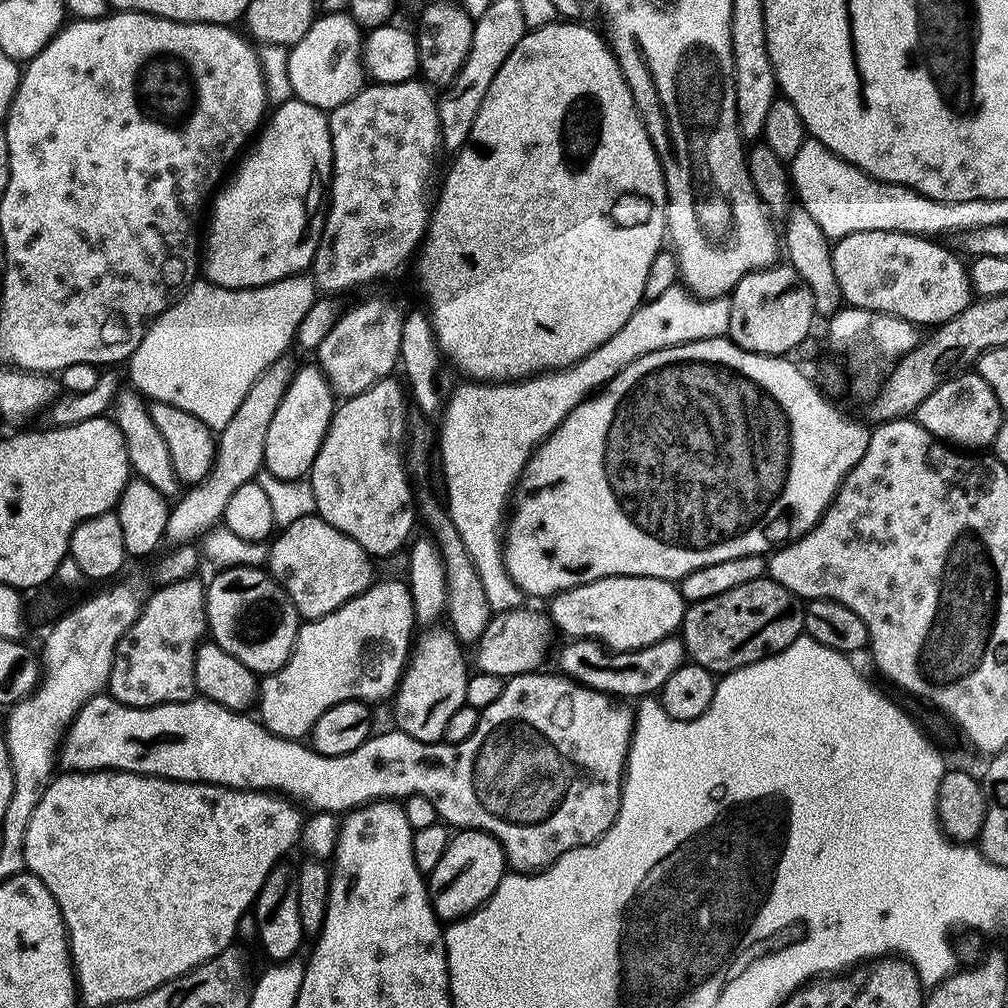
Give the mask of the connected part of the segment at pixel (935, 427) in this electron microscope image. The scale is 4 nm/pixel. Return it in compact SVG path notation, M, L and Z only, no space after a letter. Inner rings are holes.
M968 370L940 383L915 410L914 419L927 432L949 446L959 446L964 450L984 450L987 444L989 447L996 439L1002 413L998 398L994 398L994 390L975 371Z

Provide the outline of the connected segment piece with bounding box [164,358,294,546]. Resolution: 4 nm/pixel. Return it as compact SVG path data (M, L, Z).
M288 358L275 360L267 370L258 374L254 386L246 390L246 398L242 398L242 406L234 410L234 418L230 418L230 422L226 422L226 426L219 429L216 461L206 474L206 478L189 487L171 505L164 531L165 541L173 540L172 544L176 546L191 545L199 541L205 533L223 521L226 502L230 502L234 490L238 490L238 486L246 486L255 481L258 473L264 468L266 434L270 431L270 422L274 419L274 413L278 411L278 406L290 386L293 375L294 367L292 368Z

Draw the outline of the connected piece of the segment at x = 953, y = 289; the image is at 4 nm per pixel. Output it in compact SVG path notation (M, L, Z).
M886 230L855 232L832 244L832 261L845 305L885 312L915 326L942 325L962 314L974 300L966 264L927 236Z

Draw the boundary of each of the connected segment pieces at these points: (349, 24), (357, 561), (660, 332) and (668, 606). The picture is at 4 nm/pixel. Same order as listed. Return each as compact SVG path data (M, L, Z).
M331 12L317 17L306 38L300 39L288 52L287 73L295 99L331 112L356 96L366 84L363 37L360 26L347 13Z
M313 514L298 518L298 522L290 522L279 535L271 541L266 568L290 594L305 621L321 620L372 587L373 557L354 538L334 530L322 517Z
M677 283L670 286L670 290L664 290L656 300L641 303L634 310L634 314L630 314L626 326L622 326L622 330L614 334L614 338L598 346L598 350L594 350L592 355L582 358L577 364L571 364L568 368L557 368L555 372L529 376L526 380L503 384L460 382L464 384L457 383L453 387L438 420L438 464L444 467L444 492L448 495L446 507L454 522L454 530L458 530L458 535L466 546L466 554L470 554L474 570L478 570L478 578L482 578L482 590L486 590L486 602L492 607L493 613L512 611L521 607L526 600L525 593L512 581L504 565L504 534L514 489L519 485L520 475L528 465L529 458L541 442L568 417L570 410L599 392L619 372L626 370L630 362L651 352L666 350L679 344L727 337L729 326L730 299L719 296L713 300L701 300Z
M607 576L551 597L551 622L568 638L595 640L614 652L650 646L673 635L684 623L686 601L671 580L649 576Z

